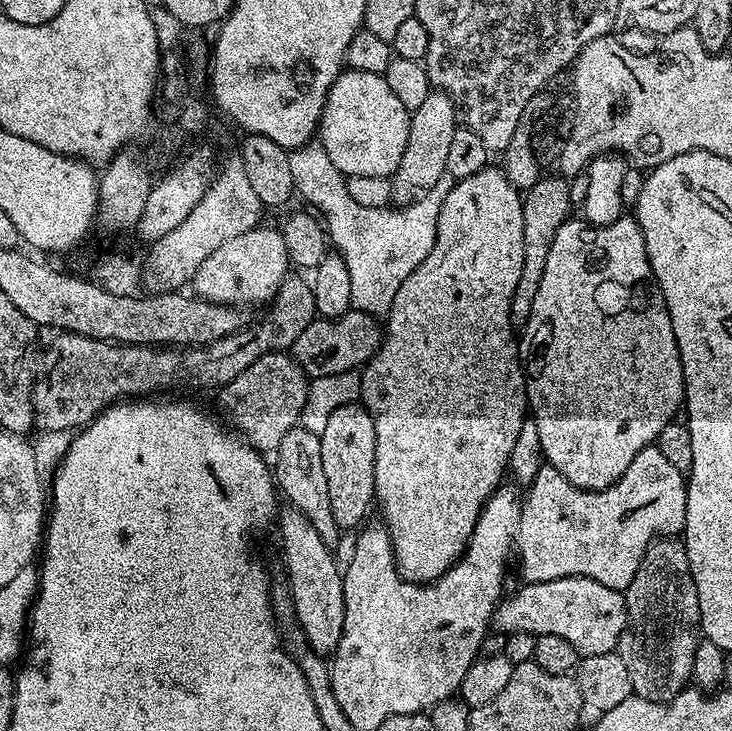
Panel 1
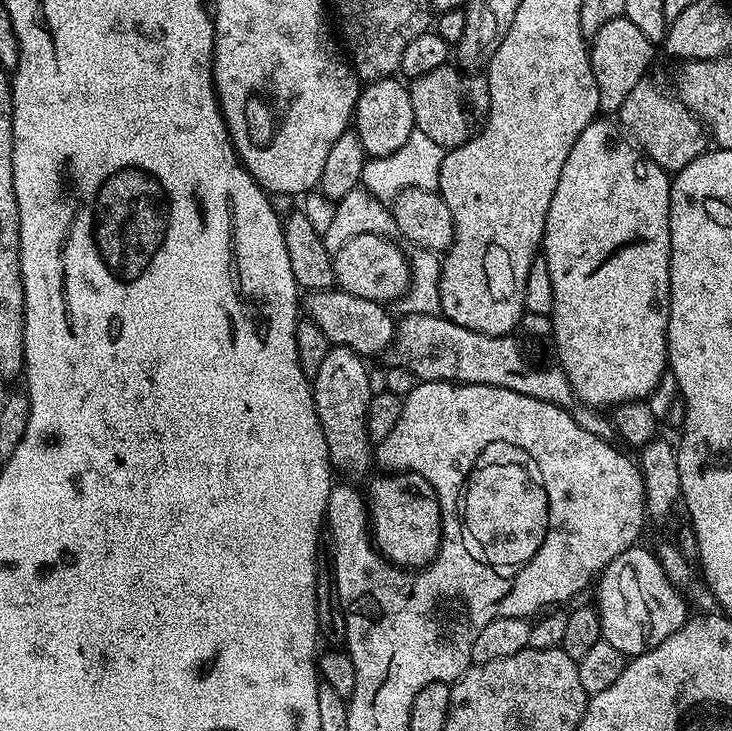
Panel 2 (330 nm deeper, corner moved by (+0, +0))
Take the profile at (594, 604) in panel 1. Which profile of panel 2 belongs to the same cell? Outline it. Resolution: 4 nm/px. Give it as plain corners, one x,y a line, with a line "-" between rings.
633,546
614,558
599,573
594,607
600,615
600,635
625,658
640,656
647,648
670,638
690,619
685,593
672,585
655,551

